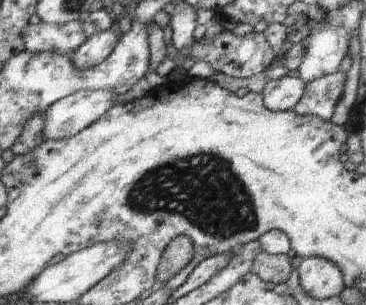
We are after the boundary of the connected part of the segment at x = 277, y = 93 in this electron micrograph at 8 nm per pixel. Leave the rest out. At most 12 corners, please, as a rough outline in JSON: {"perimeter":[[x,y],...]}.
{"perimeter":[[295,73],[267,80],[260,93],[272,111],[288,111],[303,96]]}

